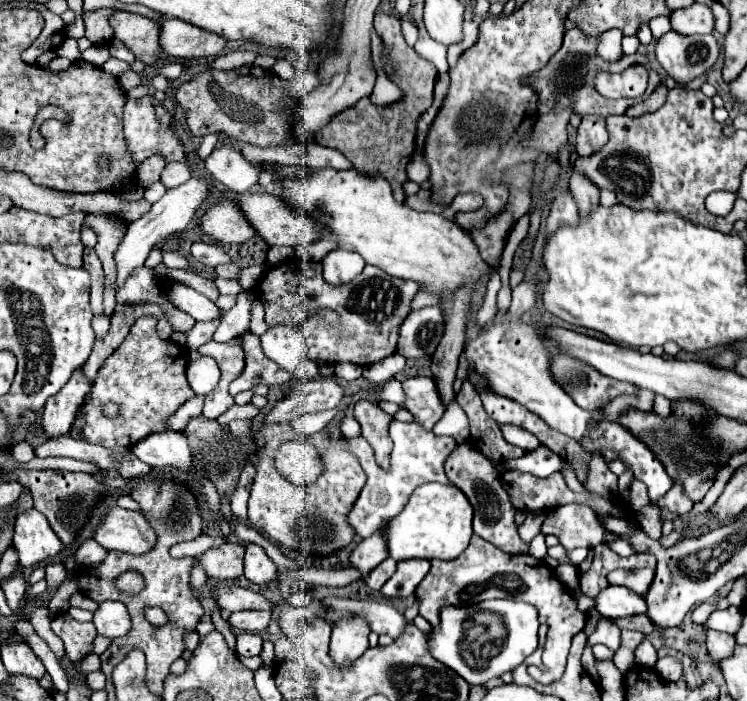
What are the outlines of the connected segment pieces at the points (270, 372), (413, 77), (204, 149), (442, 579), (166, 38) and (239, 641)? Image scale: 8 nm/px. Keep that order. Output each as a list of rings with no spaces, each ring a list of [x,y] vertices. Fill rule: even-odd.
[[[246,331],[240,335],[246,351],[246,367],[242,375],[230,385],[230,395],[254,389],[256,385],[284,385],[290,381],[288,371],[282,371],[272,359],[268,359],[260,347],[260,339]]]
[[[376,13],[374,25],[376,25],[376,31],[382,37],[382,41],[388,49],[388,57],[394,65],[394,83],[398,83],[406,91],[406,99],[396,105],[378,107],[378,105],[370,103],[368,97],[364,97],[354,107],[332,117],[332,121],[322,131],[322,137],[320,135],[316,137],[316,143],[338,149],[340,153],[344,153],[344,157],[348,157],[348,161],[352,163],[352,169],[364,171],[364,175],[380,175],[380,177],[388,179],[390,187],[394,189],[396,199],[402,201],[404,183],[408,181],[406,165],[414,153],[416,121],[432,105],[432,89],[434,89],[438,71],[432,63],[422,63],[422,57],[412,47],[406,45],[404,35],[400,31],[400,19],[394,19],[384,13]]]
[[[206,135],[204,139],[202,139],[202,145],[200,145],[200,157],[202,159],[206,159],[214,149],[216,149],[216,145],[218,145],[218,137],[216,135]]]
[[[478,535],[472,537],[468,549],[460,557],[452,561],[434,559],[428,575],[420,581],[416,589],[416,597],[420,601],[420,615],[432,627],[436,627],[436,623],[440,621],[440,611],[446,605],[470,607],[484,599],[520,601],[520,597],[524,603],[534,605],[538,609],[540,623],[550,625],[550,633],[542,653],[542,665],[530,665],[527,668],[530,677],[538,683],[552,683],[562,677],[572,635],[576,631],[582,631],[586,623],[586,613],[578,611],[570,591],[558,581],[554,569],[550,569],[542,559],[534,559],[532,555],[508,555],[492,543],[480,539]]]
[[[166,19],[162,21],[160,43],[168,55],[178,59],[192,59],[222,53],[226,39],[180,19]]]
[[[240,633],[236,637],[236,653],[240,657],[254,657],[262,651],[262,637],[258,633]]]

